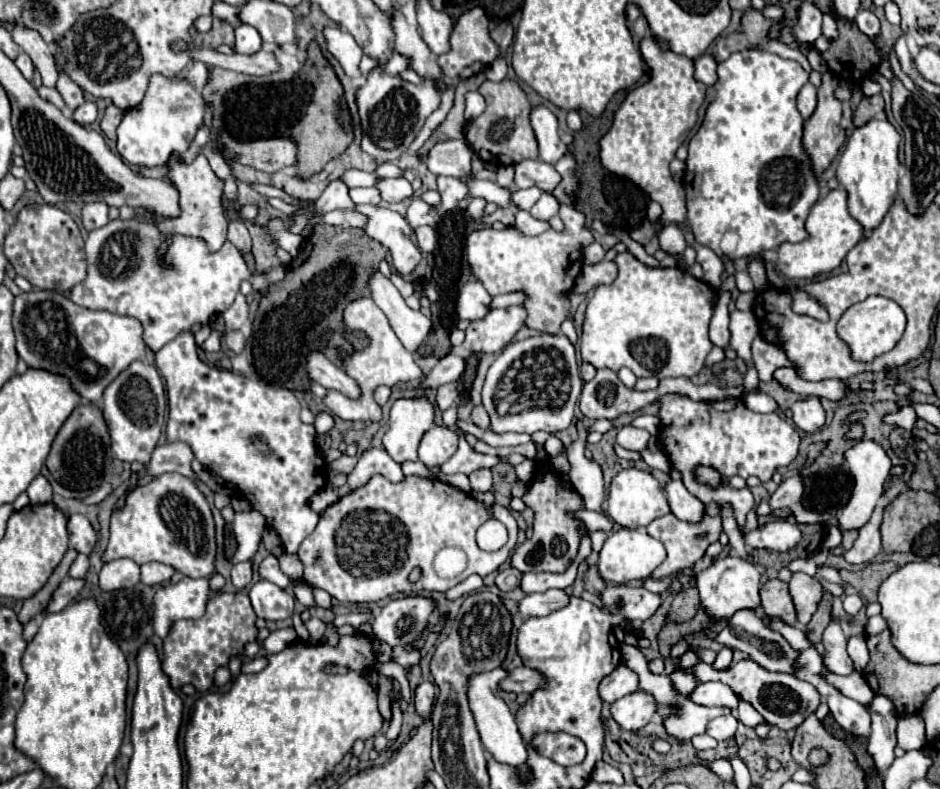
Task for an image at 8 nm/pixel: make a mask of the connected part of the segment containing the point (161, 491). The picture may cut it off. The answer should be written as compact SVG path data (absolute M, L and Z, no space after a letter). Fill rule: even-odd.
M165 473L149 485L135 489L119 515L111 515L111 537L103 553L103 563L113 559L133 559L137 565L159 561L173 565L191 579L213 575L215 523L211 507L199 487L181 473Z

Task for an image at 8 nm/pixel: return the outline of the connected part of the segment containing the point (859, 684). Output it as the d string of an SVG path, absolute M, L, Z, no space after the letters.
M821 671L821 677L823 677L831 687L835 687L835 689L841 691L843 695L859 701L861 705L867 705L867 707L869 707L869 703L873 701L873 695L875 695L875 693L871 693L871 689L867 687L867 683L863 683L863 675L857 673L857 671L853 671L851 675L845 675L845 677L835 675L835 673Z

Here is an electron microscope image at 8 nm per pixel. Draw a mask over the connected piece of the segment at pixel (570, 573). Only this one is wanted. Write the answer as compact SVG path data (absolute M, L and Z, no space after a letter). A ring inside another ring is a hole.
M581 549L579 557L573 561L573 565L565 571L565 573L523 573L523 579L521 579L521 589L525 593L543 593L547 589L567 589L573 579L575 579L575 573L577 573L577 563L581 559L585 559L585 551Z

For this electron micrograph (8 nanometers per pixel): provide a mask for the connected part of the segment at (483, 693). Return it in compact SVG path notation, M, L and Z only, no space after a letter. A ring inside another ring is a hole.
M501 667L493 669L493 671L485 671L485 673L473 673L467 681L467 701L469 701L469 709L475 717L481 741L483 741L485 749L495 757L495 761L519 767L521 771L527 771L527 767L525 767L527 749L523 747L523 741L519 739L519 731L515 727L515 717L511 715L511 711L504 701L499 701L498 696L493 696L498 690L499 679L503 679L503 675L507 675L507 671Z

